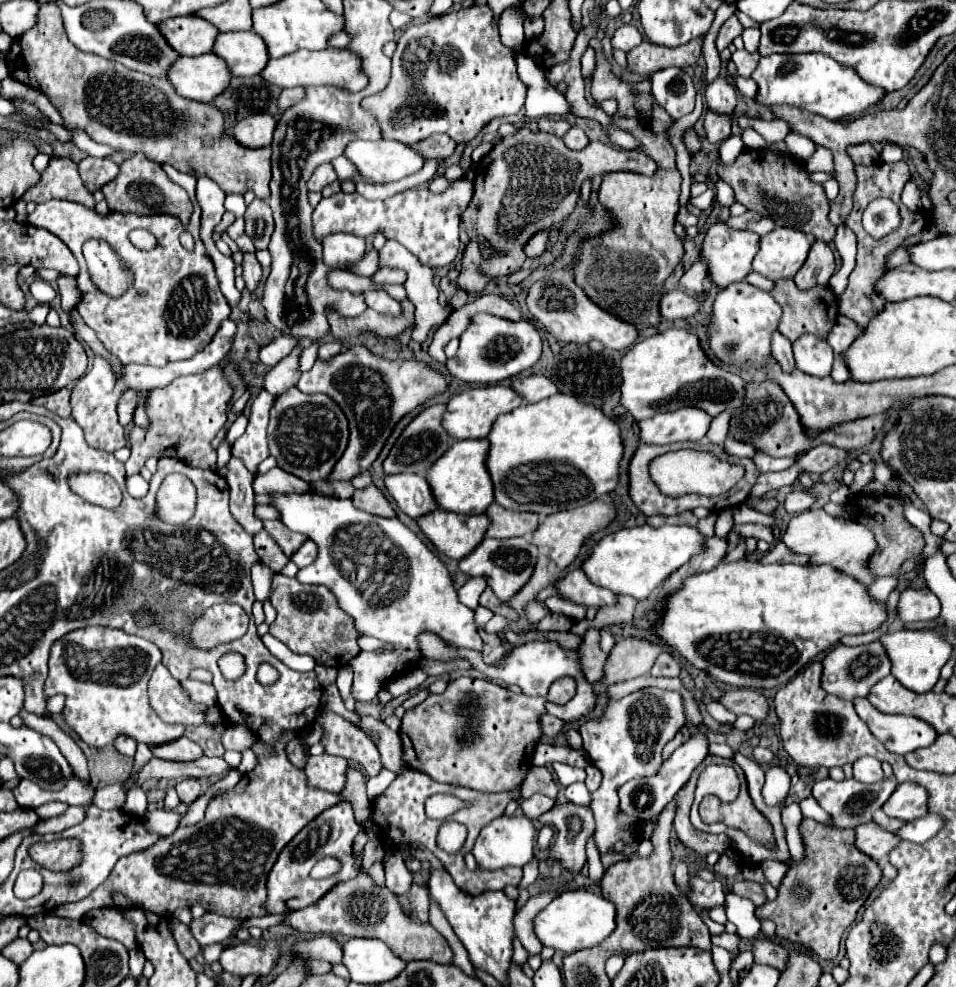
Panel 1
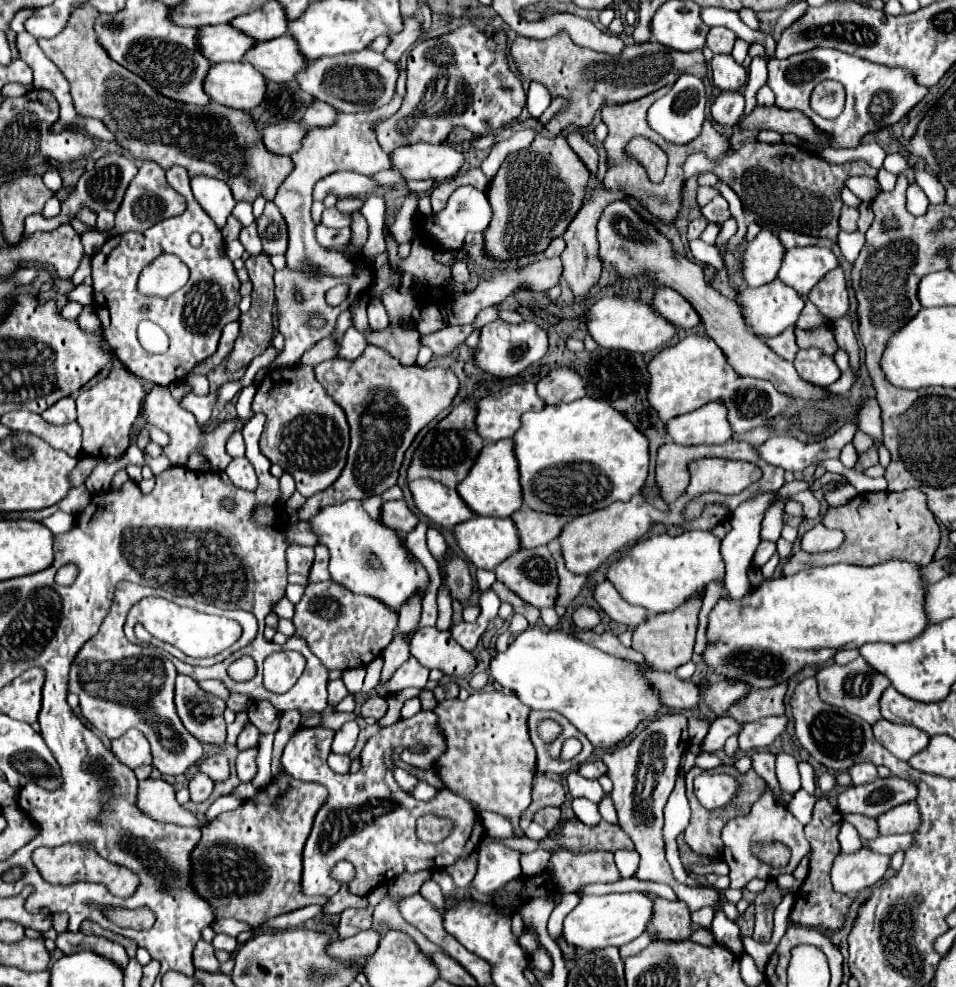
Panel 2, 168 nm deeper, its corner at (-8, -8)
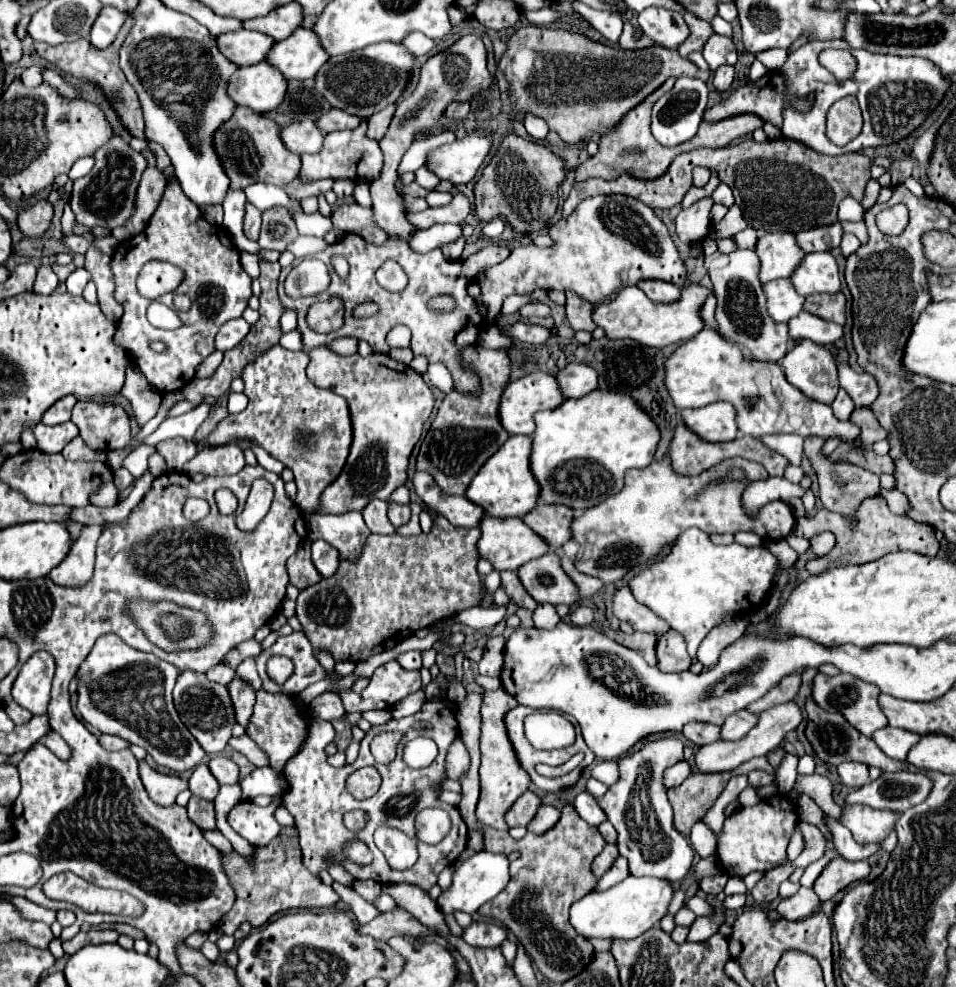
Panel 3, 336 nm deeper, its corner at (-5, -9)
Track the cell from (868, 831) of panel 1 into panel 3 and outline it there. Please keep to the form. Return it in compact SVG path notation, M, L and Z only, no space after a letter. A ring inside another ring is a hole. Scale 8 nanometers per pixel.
M833 858L823 872L819 874L819 878L813 884L815 894L821 898L821 902L833 898L839 890L847 888L851 882L857 882L861 878L865 878L871 872L869 862L847 862L843 858Z

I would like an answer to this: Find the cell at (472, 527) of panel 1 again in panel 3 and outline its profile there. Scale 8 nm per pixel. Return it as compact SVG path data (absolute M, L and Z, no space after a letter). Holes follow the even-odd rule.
M485 516L483 522L481 522L481 540L477 544L479 548L479 554L481 558L487 558L491 560L491 564L495 566L495 570L517 570L521 564L529 562L529 560L535 560L535 558L541 558L545 556L551 546L541 538L537 536L521 518L491 518L491 516Z

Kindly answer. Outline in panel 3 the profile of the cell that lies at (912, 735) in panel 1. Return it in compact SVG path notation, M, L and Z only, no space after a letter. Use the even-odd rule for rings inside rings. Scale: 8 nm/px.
M887 726L887 728L881 728L873 734L873 740L875 744L889 756L889 758L895 758L895 760L905 760L907 758L907 752L919 742L921 736L909 732L909 730L899 730L899 728L893 728L893 726Z

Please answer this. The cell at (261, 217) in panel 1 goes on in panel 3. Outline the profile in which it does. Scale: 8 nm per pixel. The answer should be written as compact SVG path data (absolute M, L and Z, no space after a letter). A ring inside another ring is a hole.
M277 206L263 212L263 228L259 238L261 248L287 248L297 236L299 232L289 210Z

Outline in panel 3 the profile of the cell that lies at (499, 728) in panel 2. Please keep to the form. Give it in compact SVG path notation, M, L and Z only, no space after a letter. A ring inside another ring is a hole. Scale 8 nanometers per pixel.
M503 688L493 690L493 692L485 692L483 694L483 704L481 704L481 718L483 718L483 728L481 728L481 768L479 768L479 776L481 776L481 798L477 802L477 820L485 826L497 828L497 830L509 830L507 822L505 822L505 812L511 808L511 804L527 790L529 786L529 776L527 772L519 766L513 746L507 738L507 730L505 730L505 722L503 716L507 710L515 708L517 700L513 700L513 696L509 696L509 692L505 692Z

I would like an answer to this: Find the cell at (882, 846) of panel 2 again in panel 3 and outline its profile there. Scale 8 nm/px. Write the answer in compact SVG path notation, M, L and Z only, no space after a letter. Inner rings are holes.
M823 814L823 824L827 826L829 834L831 834L831 848L845 860L849 862L857 862L857 860L867 860L871 854L877 852L877 844L857 844L851 836L851 832L839 824L835 818Z

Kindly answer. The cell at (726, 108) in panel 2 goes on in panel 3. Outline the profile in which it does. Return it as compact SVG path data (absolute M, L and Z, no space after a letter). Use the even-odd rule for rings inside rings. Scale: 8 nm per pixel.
M723 64L721 68L715 70L715 76L713 76L713 84L719 92L727 92L731 88L735 80L735 68L729 66L729 64Z

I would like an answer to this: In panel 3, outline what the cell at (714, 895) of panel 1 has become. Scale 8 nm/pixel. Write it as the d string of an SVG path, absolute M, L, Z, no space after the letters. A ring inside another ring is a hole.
M775 794L769 800L761 800L755 806L741 806L737 812L727 816L723 834L717 844L717 854L721 848L721 866L729 876L747 876L755 870L771 870L775 866L787 864L787 846L799 822L797 804L785 796Z

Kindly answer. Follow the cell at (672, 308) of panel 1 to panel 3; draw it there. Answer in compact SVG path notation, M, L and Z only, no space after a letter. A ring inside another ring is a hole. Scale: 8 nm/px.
M643 280L637 286L653 300L653 302L675 302L681 296L681 288L669 284L665 280Z

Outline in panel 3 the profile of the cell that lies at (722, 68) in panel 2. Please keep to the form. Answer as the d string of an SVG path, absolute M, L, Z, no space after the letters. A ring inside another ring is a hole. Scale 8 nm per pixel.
M713 34L709 36L709 40L705 42L703 48L703 58L707 60L711 70L717 70L723 64L735 64L737 62L737 52L735 52L735 44L729 36L723 34Z

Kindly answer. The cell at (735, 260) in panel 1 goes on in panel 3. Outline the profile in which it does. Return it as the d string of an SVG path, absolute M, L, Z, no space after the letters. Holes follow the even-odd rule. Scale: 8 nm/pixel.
M771 232L759 238L757 256L761 260L761 282L789 278L793 268L801 264L801 252L793 232Z

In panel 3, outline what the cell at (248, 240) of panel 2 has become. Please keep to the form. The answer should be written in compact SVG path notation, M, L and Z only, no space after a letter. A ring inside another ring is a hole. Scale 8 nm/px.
M245 204L245 224L243 234L251 240L259 240L259 228L261 228L261 210L257 210L253 204Z

